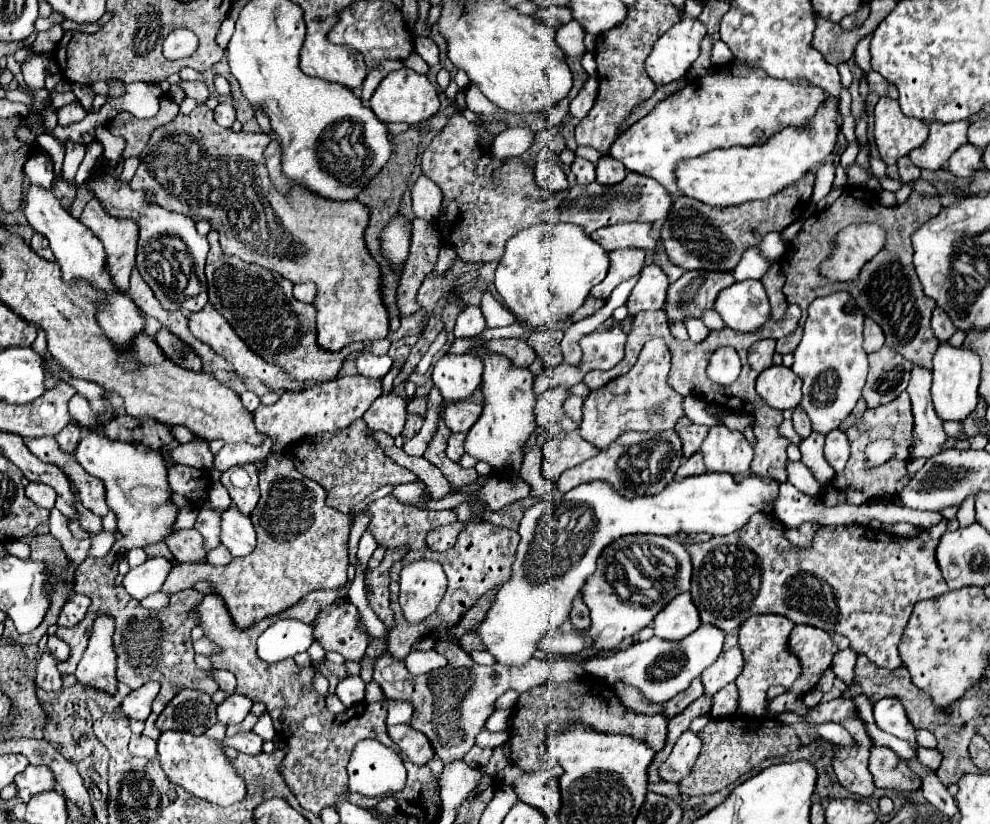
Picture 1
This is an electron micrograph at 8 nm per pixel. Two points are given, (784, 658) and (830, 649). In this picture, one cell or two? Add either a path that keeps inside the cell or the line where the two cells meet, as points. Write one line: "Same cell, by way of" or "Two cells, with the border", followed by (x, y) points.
Two cells, with the border (790, 690), (790, 687), (802, 674), (800, 659), (788, 647), (790, 633), (794, 629), (795, 624)

